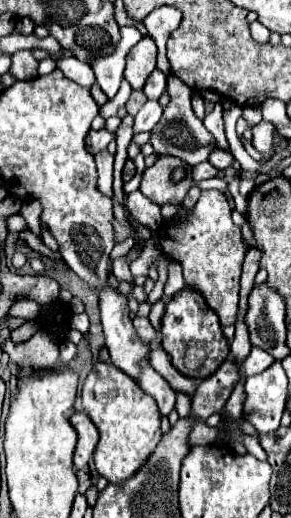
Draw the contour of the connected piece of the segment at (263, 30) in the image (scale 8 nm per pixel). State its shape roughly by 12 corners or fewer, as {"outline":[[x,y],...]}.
{"outline":[[258,20],[250,24],[257,43],[269,42],[271,32]]}

